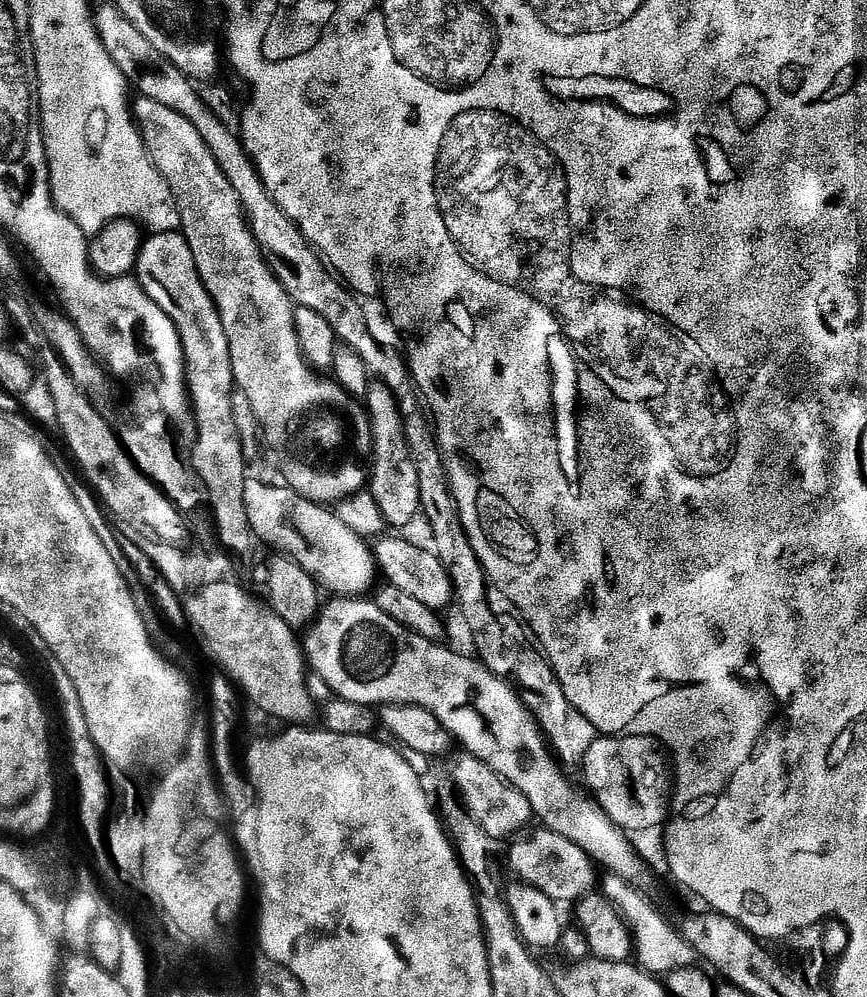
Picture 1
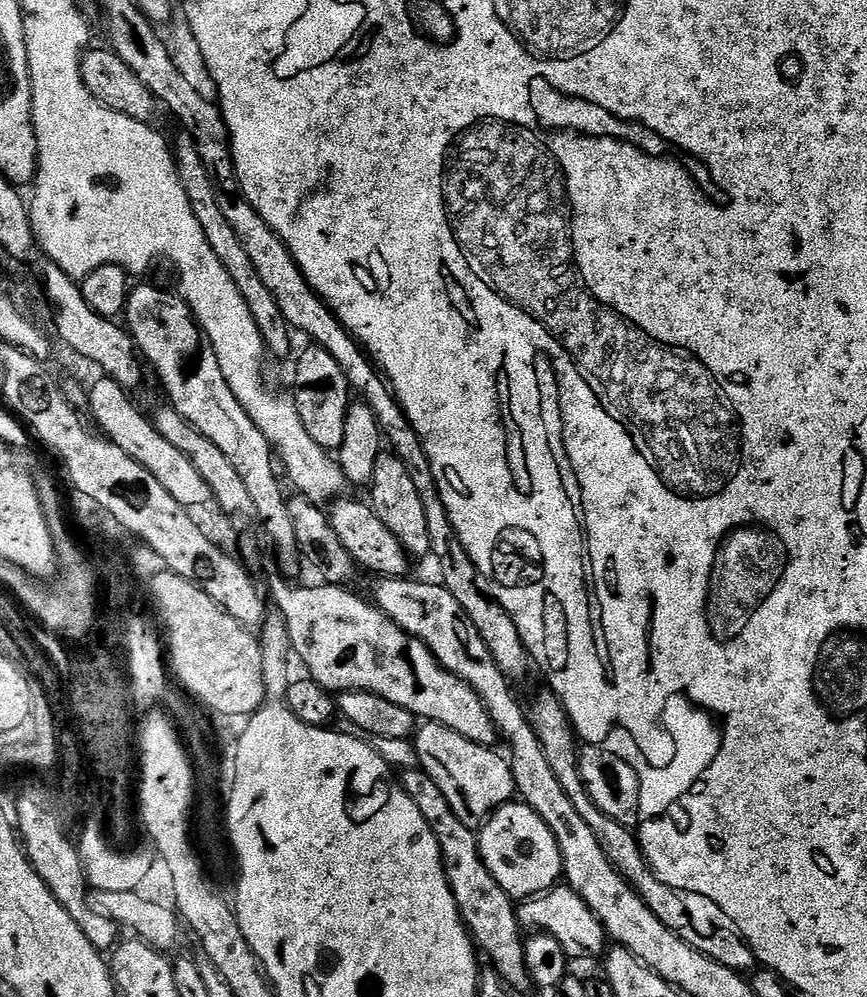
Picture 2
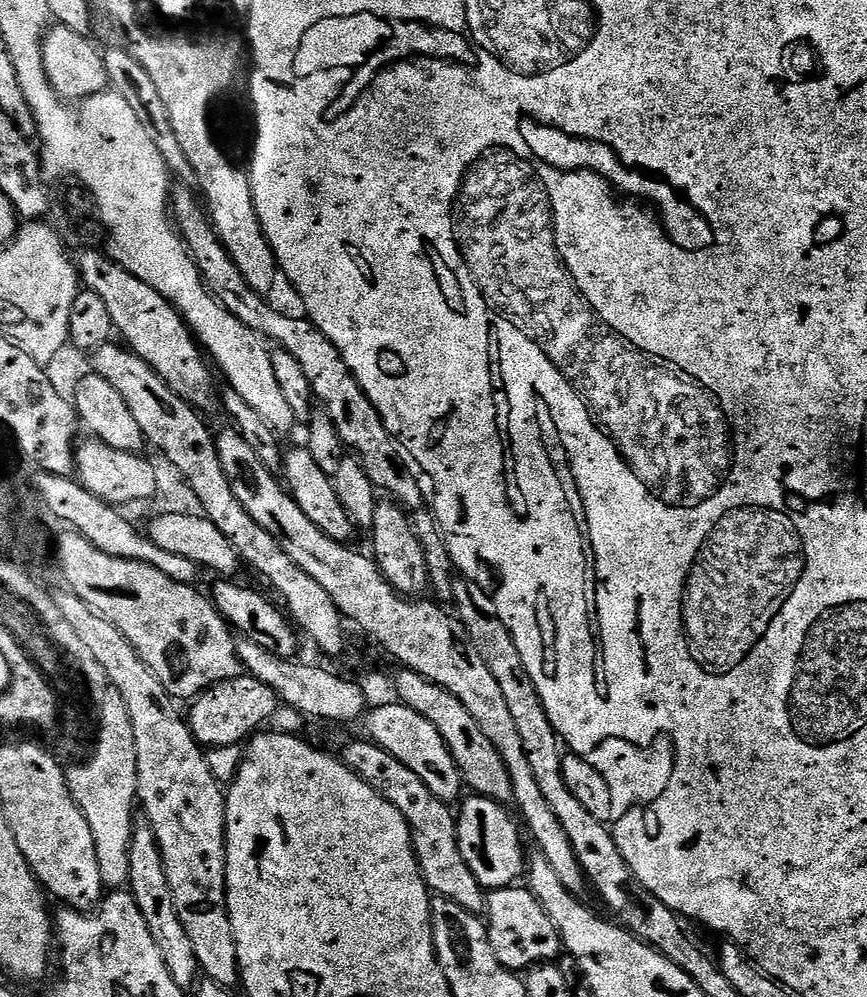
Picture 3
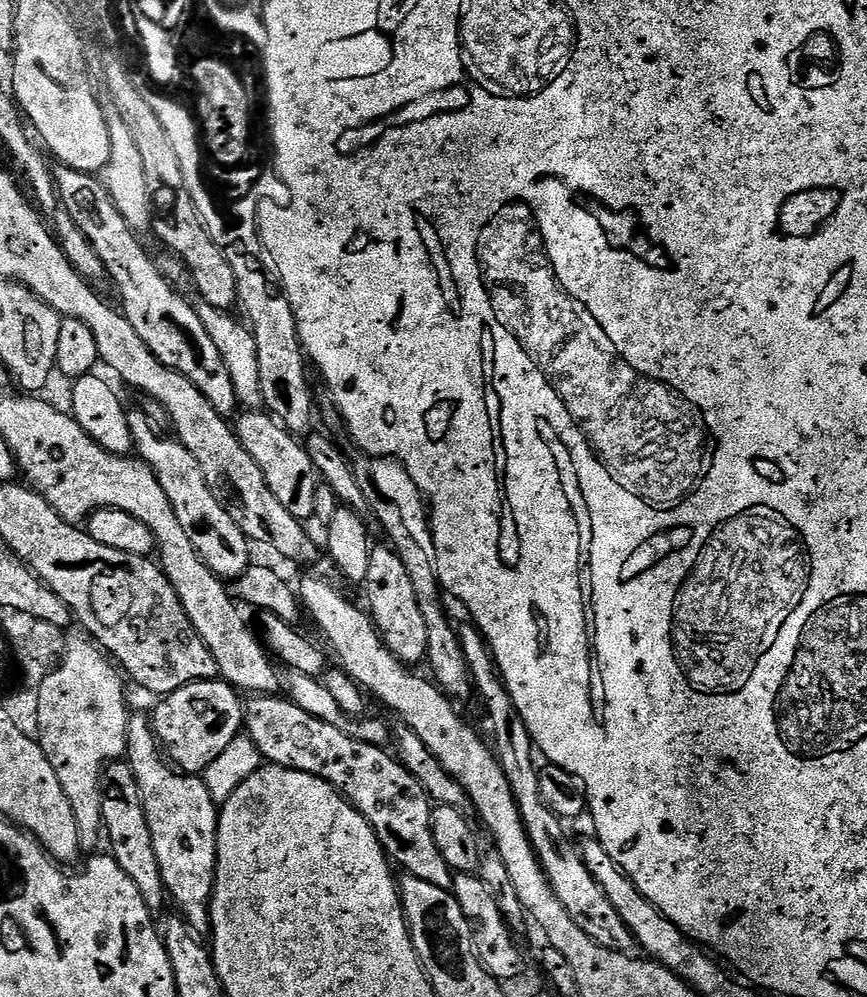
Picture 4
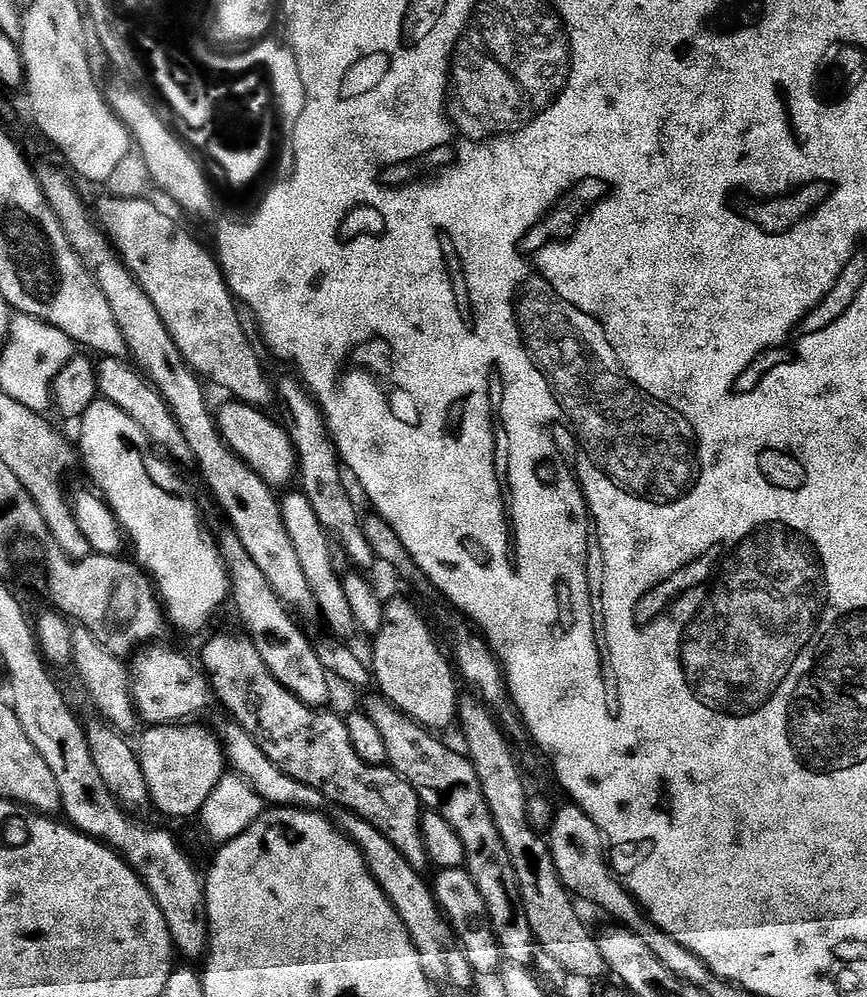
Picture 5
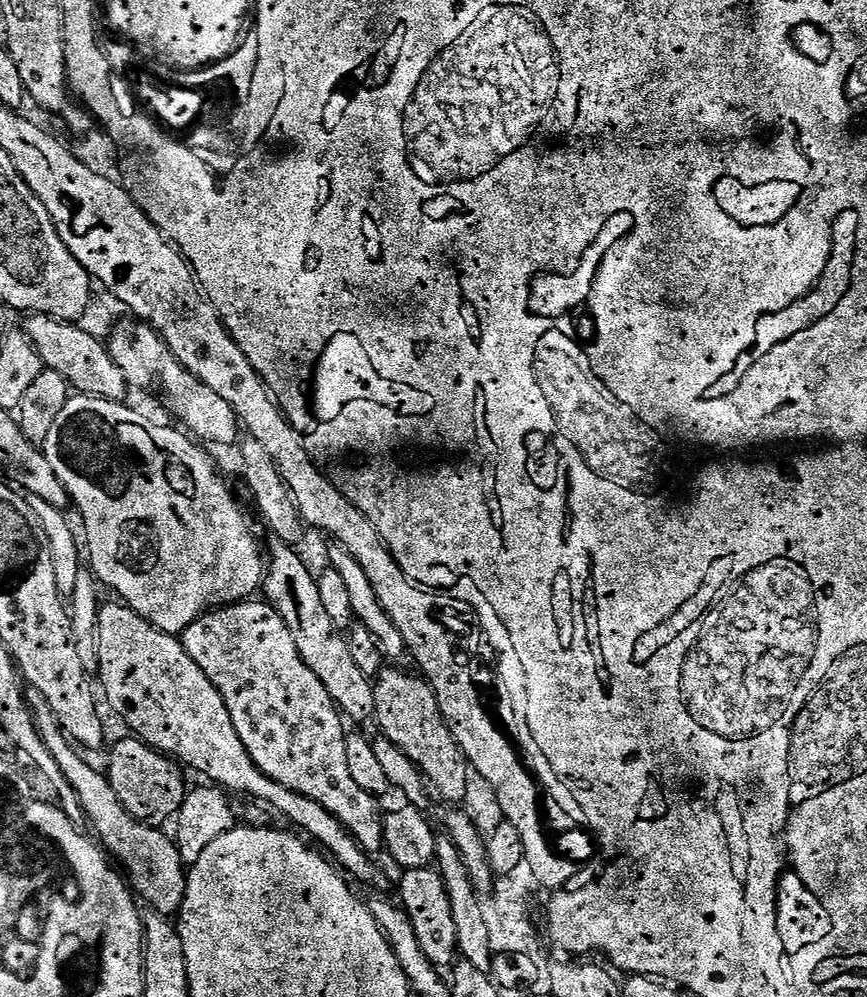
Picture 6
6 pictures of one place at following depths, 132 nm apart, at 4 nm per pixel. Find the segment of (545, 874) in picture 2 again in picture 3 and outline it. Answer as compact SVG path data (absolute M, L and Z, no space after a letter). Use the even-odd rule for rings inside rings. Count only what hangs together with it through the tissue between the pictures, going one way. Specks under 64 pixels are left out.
M469 795L469 800L465 799L460 810L458 808L457 819L457 840L458 846L461 848L462 856L465 858L470 870L473 871L474 878L478 880L485 890L510 888L517 883L516 880L525 875L526 872L526 856L524 860L524 844L520 841L520 828L517 817L507 812L503 803L495 800L487 800L485 796Z

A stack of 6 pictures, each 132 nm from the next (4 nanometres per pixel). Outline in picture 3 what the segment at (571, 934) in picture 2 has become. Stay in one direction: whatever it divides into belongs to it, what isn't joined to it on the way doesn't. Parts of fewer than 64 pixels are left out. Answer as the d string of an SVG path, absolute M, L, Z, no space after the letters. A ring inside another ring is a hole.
M524 886L493 889L487 895L486 914L491 948L504 968L520 974L533 965L555 961L563 953L560 931L531 889Z

